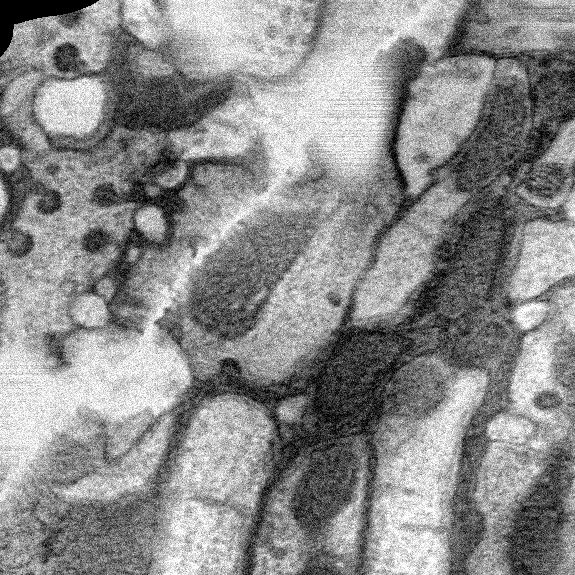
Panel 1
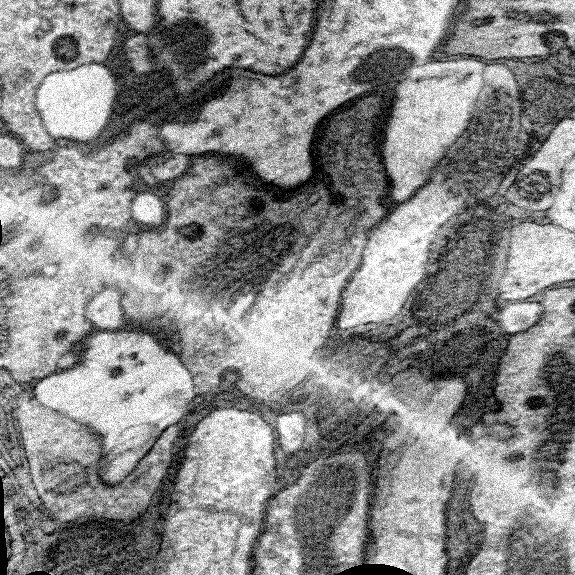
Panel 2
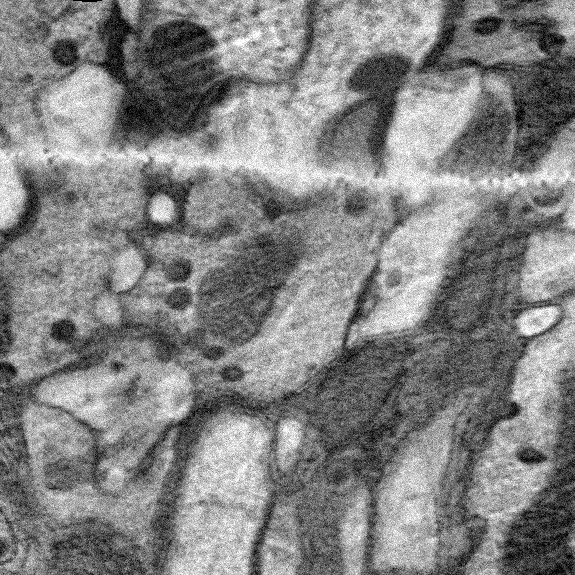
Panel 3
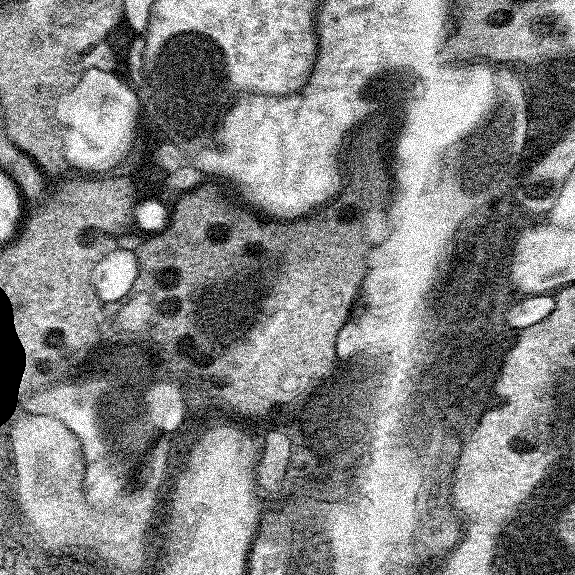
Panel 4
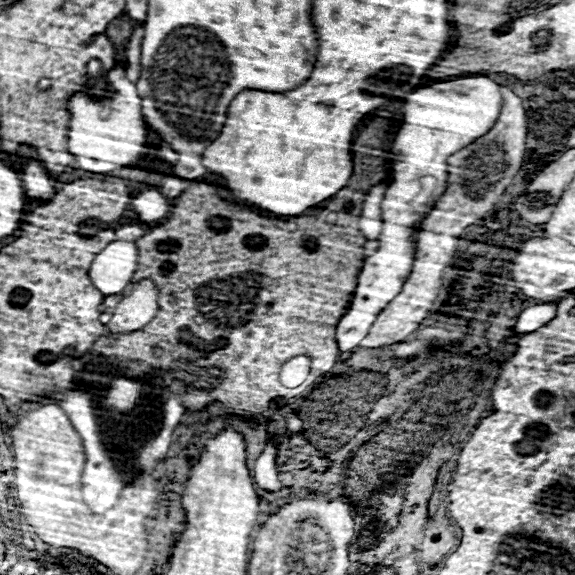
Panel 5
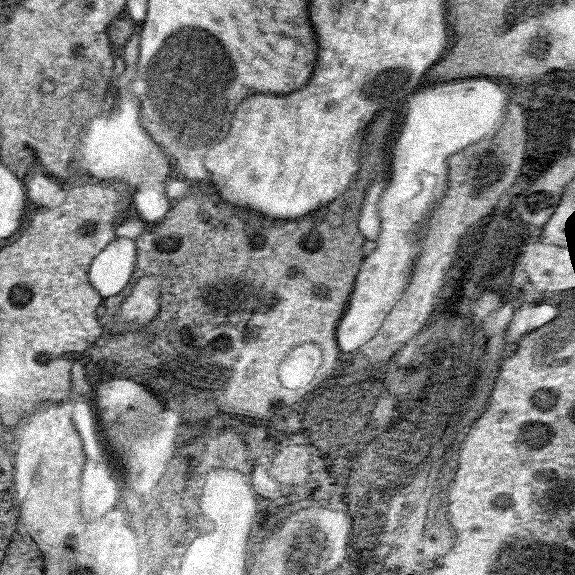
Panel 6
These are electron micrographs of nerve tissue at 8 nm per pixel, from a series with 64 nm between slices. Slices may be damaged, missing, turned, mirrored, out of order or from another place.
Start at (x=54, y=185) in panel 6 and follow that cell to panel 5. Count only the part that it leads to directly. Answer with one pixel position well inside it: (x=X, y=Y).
(x=38, y=185)

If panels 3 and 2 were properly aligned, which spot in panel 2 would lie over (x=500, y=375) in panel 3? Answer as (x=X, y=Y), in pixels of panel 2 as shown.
(x=484, y=371)

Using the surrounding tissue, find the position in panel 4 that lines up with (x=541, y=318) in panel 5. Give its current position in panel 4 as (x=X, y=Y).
(x=542, y=310)

